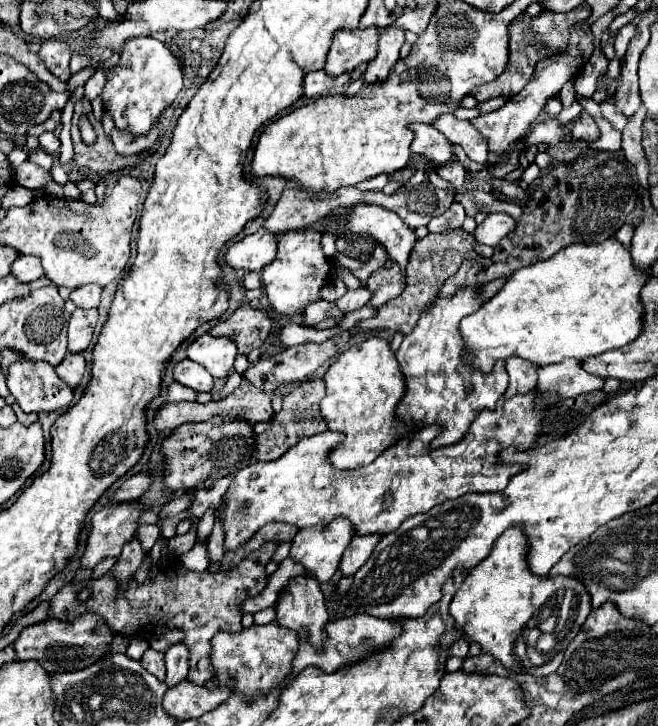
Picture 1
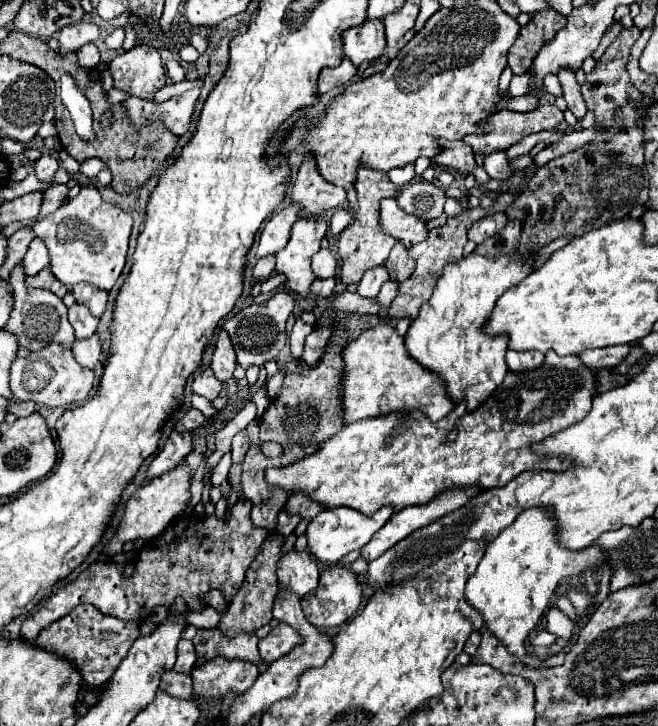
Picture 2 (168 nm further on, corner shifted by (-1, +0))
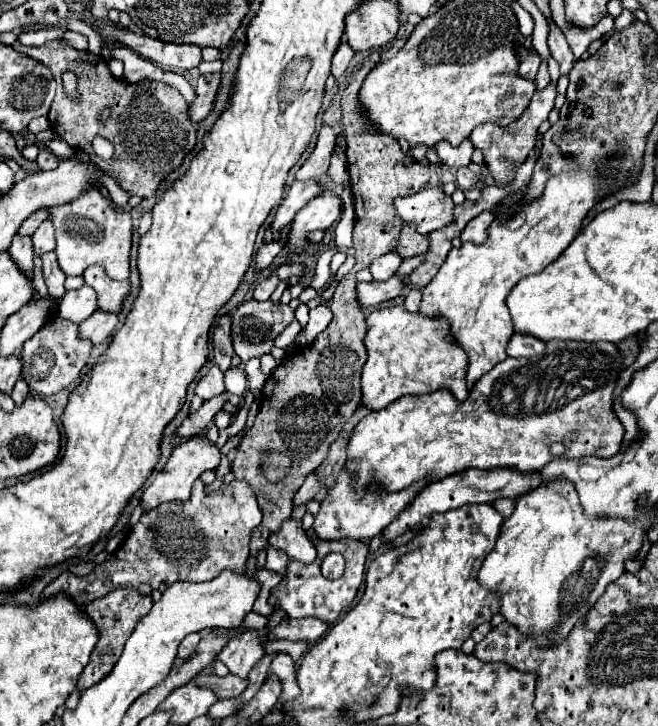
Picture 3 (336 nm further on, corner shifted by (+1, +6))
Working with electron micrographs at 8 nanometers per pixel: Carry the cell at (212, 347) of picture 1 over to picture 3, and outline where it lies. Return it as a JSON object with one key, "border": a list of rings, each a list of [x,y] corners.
{"border":[[[221,315],[217,321],[217,327],[213,331],[213,361],[219,365],[219,369],[227,371],[231,367],[233,357],[233,345],[231,345],[231,319],[229,315]]]}

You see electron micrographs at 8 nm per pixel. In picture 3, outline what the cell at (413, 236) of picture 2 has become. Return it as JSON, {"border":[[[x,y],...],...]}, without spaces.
{"border":[[[425,187],[415,195],[399,197],[395,209],[403,221],[415,221],[419,233],[429,235],[435,229],[441,229],[455,221],[453,213],[455,203],[441,187]]]}

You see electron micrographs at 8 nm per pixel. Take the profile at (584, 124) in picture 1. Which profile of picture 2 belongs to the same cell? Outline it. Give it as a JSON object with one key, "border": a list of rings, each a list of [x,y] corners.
{"border":[[[565,71],[565,75],[557,75],[561,85],[563,85],[563,97],[567,101],[567,107],[569,111],[577,117],[577,119],[583,119],[585,113],[587,113],[587,107],[585,107],[585,101],[583,101],[583,95],[579,91],[579,83],[575,81],[575,75],[569,75],[569,71]]]}

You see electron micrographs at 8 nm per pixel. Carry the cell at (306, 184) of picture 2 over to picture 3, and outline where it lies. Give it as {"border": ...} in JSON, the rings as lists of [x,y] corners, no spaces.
{"border":[[[323,125],[317,145],[311,153],[311,157],[305,161],[305,165],[297,171],[295,179],[307,181],[307,179],[317,179],[323,183],[327,179],[327,169],[329,169],[329,157],[335,149],[335,129],[331,125]]]}

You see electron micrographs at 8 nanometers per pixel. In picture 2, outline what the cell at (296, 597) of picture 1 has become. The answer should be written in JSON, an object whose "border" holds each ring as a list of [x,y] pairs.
{"border":[[[291,551],[279,561],[277,579],[281,591],[291,591],[303,599],[319,585],[319,565],[307,551]]]}

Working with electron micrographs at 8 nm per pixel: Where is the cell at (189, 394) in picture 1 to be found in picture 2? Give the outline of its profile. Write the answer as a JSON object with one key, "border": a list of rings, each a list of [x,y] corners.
{"border":[[[193,393],[193,397],[191,397],[191,407],[199,409],[203,415],[209,415],[209,417],[215,417],[217,415],[217,409],[213,409],[213,405],[205,397],[201,397],[197,393]]]}

